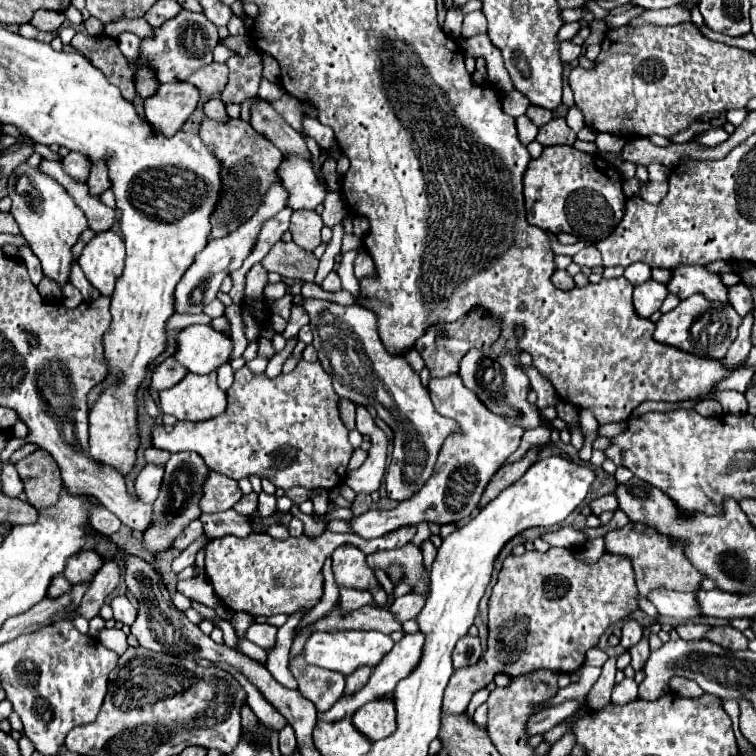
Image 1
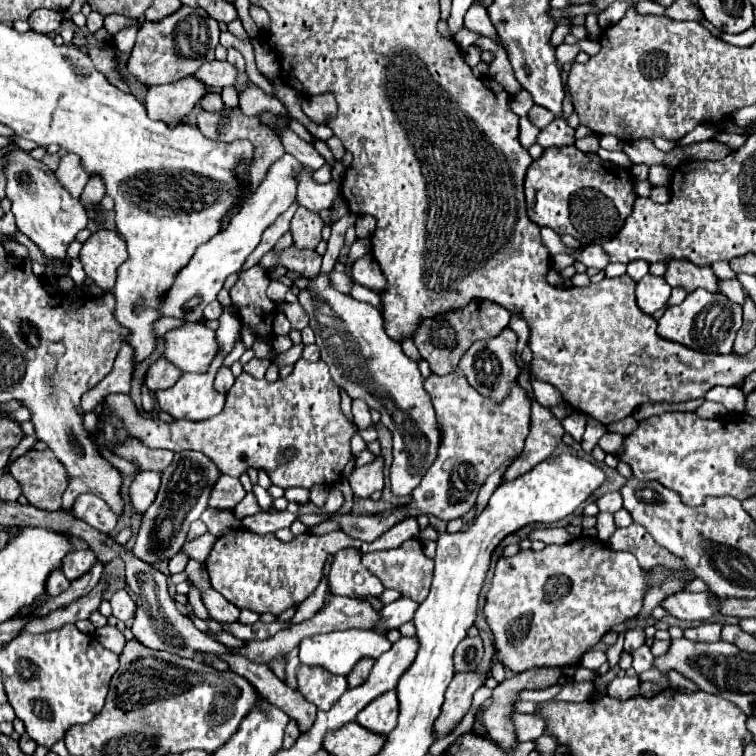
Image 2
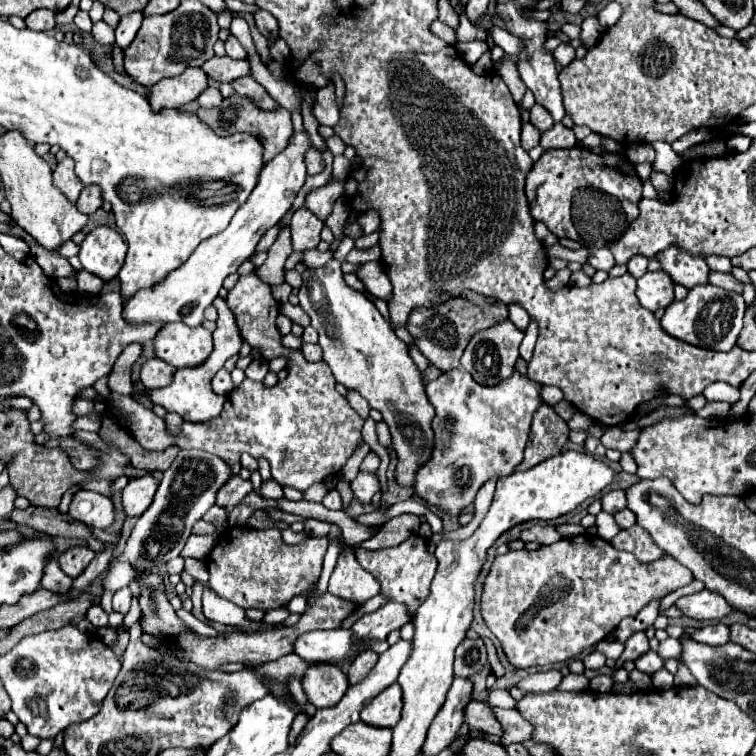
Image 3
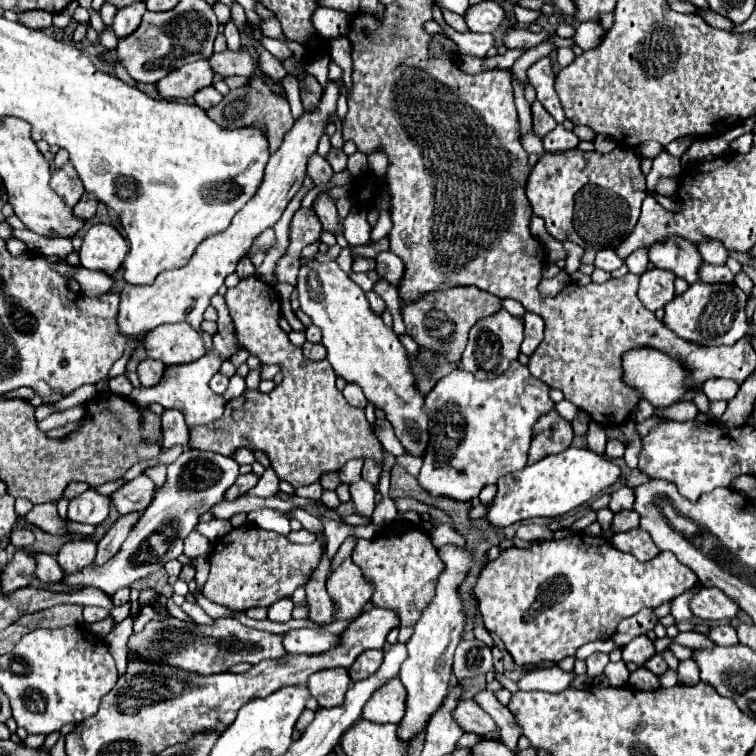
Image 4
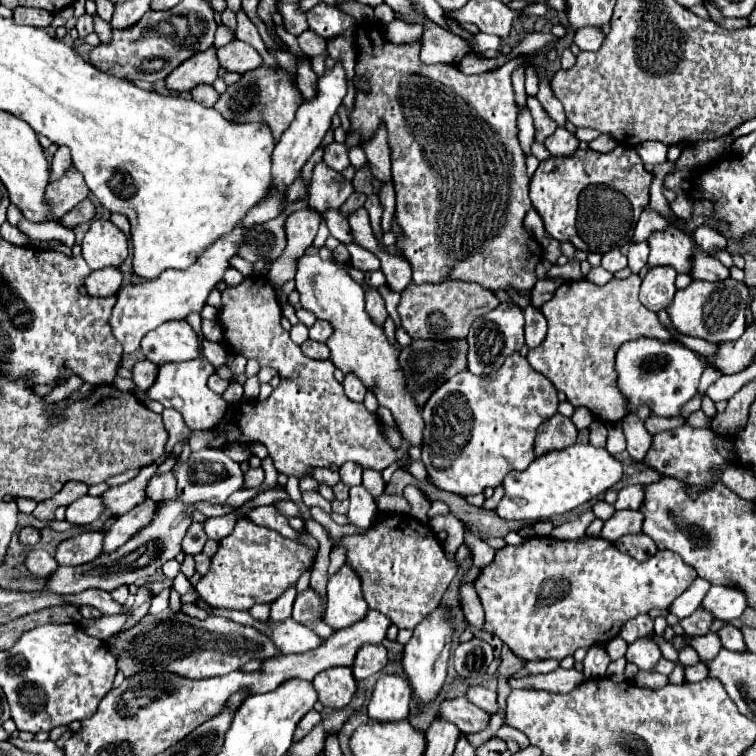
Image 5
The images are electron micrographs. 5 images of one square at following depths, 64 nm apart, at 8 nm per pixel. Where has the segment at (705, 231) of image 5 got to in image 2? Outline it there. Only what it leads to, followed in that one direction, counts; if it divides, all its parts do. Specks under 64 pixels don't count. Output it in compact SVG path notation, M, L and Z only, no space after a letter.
M726 260L714 262L712 268L714 268L714 272L716 272L716 276L718 276L720 280L734 280L734 278L736 278L736 272L730 268L730 264L728 264Z

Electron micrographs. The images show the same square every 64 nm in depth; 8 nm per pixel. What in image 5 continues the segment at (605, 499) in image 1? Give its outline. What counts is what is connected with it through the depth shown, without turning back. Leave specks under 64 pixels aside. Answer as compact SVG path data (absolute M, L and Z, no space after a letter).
M626 486L618 492L618 498L614 502L614 508L616 510L638 510L640 508L640 498L644 496L642 492L642 486Z

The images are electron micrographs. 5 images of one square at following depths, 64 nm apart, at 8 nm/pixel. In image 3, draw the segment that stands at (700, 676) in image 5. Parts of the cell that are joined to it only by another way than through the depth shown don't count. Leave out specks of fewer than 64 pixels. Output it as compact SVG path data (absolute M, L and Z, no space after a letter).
M679 664L678 671L674 676L675 686L689 687L697 684L696 679L692 676L691 672L684 666L684 664Z

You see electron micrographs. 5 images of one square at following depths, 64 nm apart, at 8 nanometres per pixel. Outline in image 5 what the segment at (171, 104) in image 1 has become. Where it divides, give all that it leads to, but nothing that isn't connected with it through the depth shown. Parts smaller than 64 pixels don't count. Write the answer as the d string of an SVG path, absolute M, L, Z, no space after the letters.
M216 48L202 52L180 64L168 78L166 88L172 92L190 92L198 84L212 84L218 78L220 66L216 64Z

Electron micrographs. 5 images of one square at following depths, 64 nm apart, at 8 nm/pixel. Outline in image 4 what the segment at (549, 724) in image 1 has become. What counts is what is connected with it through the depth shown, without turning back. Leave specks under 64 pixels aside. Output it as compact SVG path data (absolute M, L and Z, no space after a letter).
M490 690L478 692L474 700L476 700L476 702L494 718L494 722L498 724L498 728L500 728L500 742L504 742L510 750L516 748L516 742L518 742L520 736L524 736L524 732L522 732L520 724L516 722L514 714L512 714L506 706L502 706L502 704L494 698L494 694L492 694Z

